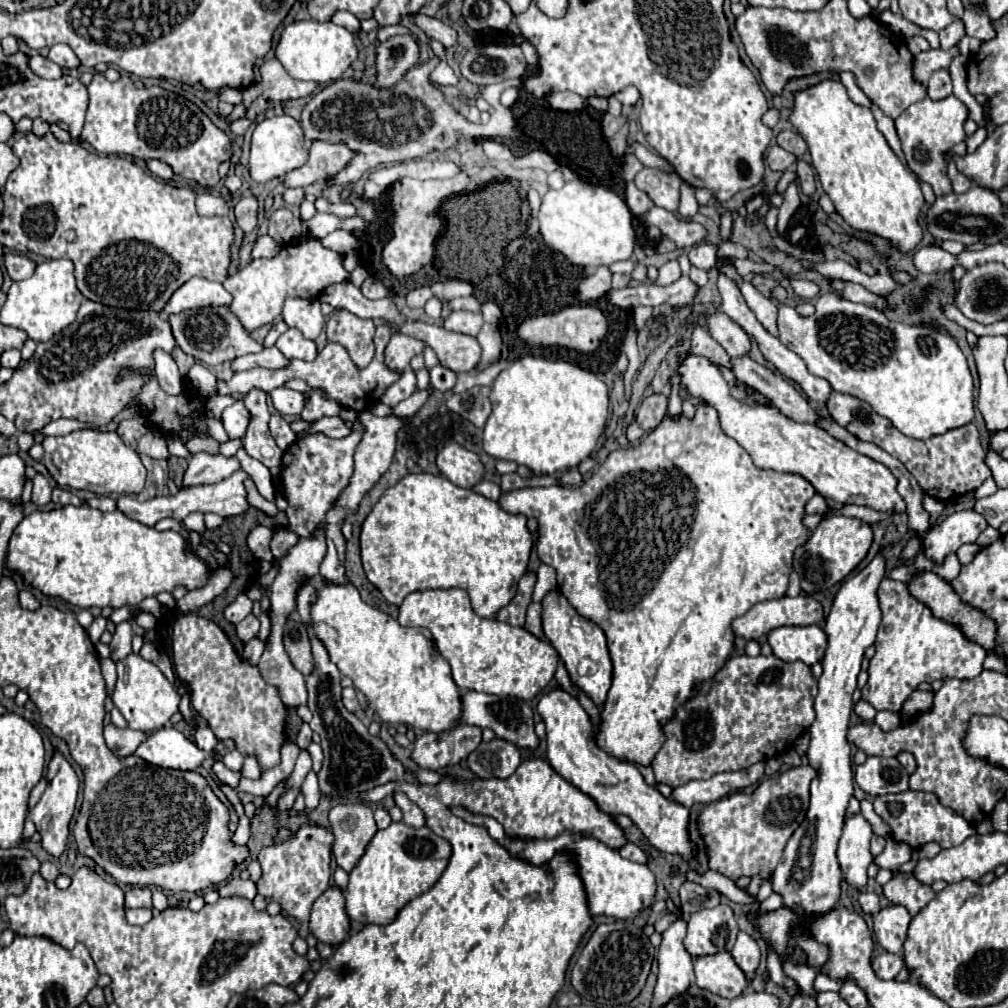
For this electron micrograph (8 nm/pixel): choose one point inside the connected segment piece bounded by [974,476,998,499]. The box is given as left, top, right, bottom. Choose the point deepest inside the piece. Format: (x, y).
(988, 487)

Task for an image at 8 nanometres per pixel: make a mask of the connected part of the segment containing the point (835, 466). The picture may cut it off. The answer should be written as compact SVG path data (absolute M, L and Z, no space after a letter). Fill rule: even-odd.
M698 354L678 356L678 366L674 372L680 376L680 386L688 396L702 400L718 412L724 434L734 438L752 456L758 468L798 474L806 478L820 496L834 500L836 504L860 504L892 514L906 512L904 498L900 498L896 490L896 478L884 464L848 448L844 442L832 438L818 426L808 426L804 422L792 422L792 418L784 418L776 406L746 404L732 398L730 384L724 380L720 368L710 358Z

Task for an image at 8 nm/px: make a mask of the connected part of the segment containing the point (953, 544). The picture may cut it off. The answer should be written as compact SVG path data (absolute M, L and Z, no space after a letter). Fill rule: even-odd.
M962 510L946 516L942 522L932 526L924 536L924 554L932 562L944 562L944 558L956 552L962 544L976 542L978 534L986 528L986 520L972 512Z

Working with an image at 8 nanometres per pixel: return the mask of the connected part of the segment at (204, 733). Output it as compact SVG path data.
M196 728L196 744L200 746L200 748L204 748L204 750L212 750L216 744L218 744L218 740L216 740L216 736L212 734L212 730L210 728Z

